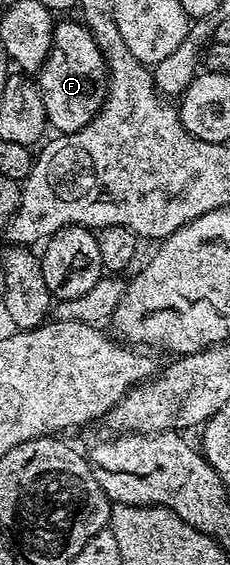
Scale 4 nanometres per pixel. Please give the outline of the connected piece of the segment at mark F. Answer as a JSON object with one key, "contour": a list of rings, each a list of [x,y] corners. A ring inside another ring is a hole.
{"contour":[[[83,21],[60,22],[52,27],[52,47],[38,71],[38,87],[47,125],[61,134],[78,132],[100,111],[108,94],[108,69],[98,44]]]}

